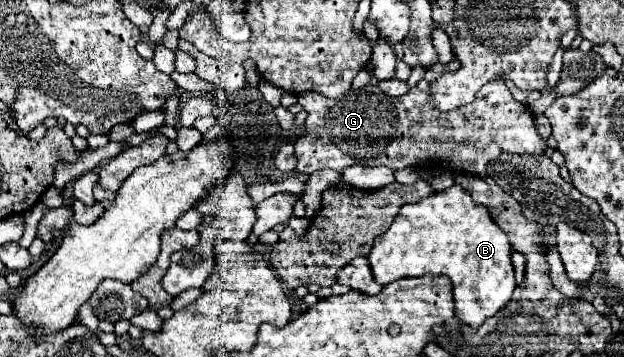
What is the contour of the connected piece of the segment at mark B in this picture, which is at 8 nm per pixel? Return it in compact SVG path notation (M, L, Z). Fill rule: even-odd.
M454 184L446 192L404 204L392 226L376 238L368 262L378 284L388 284L402 276L448 276L454 286L456 316L462 324L478 328L512 298L516 280L510 256L508 234L494 222L488 208L474 204L470 194L460 184Z

